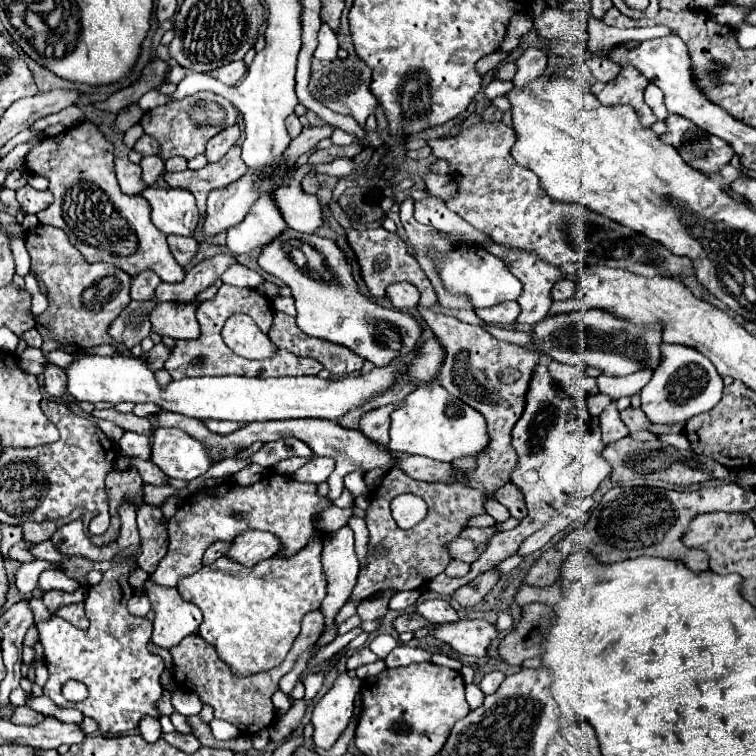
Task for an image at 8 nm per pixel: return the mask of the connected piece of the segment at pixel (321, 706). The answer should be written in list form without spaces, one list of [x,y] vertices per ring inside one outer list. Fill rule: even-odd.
[[[341,674],[333,688],[315,704],[313,710],[313,740],[315,746],[329,750],[341,732],[347,728],[349,718],[353,714],[353,698],[355,692],[359,692],[361,680],[359,678],[349,678],[347,674]]]

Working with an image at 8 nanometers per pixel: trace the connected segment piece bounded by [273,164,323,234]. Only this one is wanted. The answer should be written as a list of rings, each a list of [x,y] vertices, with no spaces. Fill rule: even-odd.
[[[313,164],[297,166],[293,170],[293,176],[289,176],[289,180],[285,180],[281,188],[273,190],[273,200],[287,226],[305,234],[311,234],[313,230],[323,226],[321,204],[317,196],[301,190],[301,180],[313,170]]]

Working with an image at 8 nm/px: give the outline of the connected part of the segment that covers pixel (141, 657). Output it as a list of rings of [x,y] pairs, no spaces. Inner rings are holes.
[[[135,562],[115,564],[103,574],[103,580],[97,586],[89,588],[84,601],[90,622],[87,630],[76,629],[58,616],[51,616],[47,622],[37,624],[39,638],[45,648],[45,666],[49,670],[49,680],[43,686],[43,694],[61,708],[75,708],[85,716],[95,718],[105,734],[135,730],[141,716],[161,716],[157,708],[157,702],[163,698],[159,674],[165,664],[161,656],[153,656],[147,650],[153,626],[145,618],[135,618],[127,612],[123,590],[119,588],[119,582],[127,582],[129,572],[135,566]],[[69,678],[87,686],[89,696],[83,702],[65,702],[61,696],[61,684]]]

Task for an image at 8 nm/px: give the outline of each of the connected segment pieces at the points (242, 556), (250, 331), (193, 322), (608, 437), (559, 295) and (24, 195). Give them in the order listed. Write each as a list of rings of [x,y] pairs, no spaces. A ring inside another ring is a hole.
[[[249,530],[233,540],[233,546],[227,556],[231,556],[243,566],[255,566],[265,558],[277,556],[279,550],[281,550],[281,540],[277,540],[277,536],[269,532]]]
[[[233,314],[221,332],[225,344],[243,358],[262,360],[275,356],[275,346],[247,314]]]
[[[159,304],[151,310],[153,332],[169,338],[197,338],[197,304]]]
[[[615,404],[607,406],[605,412],[599,416],[599,420],[601,420],[601,438],[603,438],[603,444],[611,444],[617,438],[629,434],[629,430],[625,428],[625,424],[619,418],[619,412],[617,412]]]
[[[559,280],[551,290],[553,300],[569,300],[573,296],[577,296],[577,286],[571,280]]]
[[[25,184],[23,188],[17,190],[17,202],[21,204],[23,214],[39,214],[53,202],[53,196],[49,190],[39,192],[39,190],[31,188],[29,184]]]

